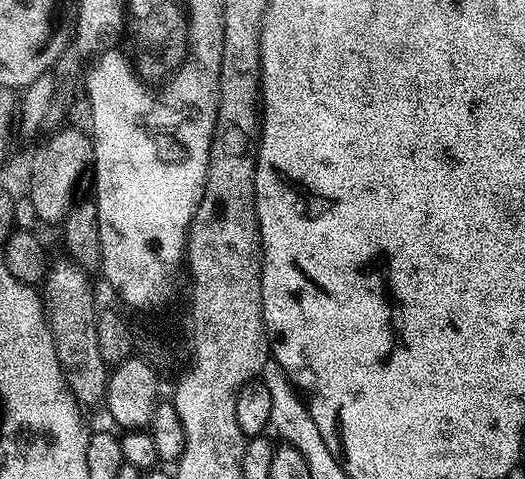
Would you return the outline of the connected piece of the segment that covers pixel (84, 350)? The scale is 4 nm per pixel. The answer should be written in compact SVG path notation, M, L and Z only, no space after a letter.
M65 263L58 264L55 268L53 265L44 281L46 320L52 330L56 358L60 358L62 373L66 376L72 394L83 406L101 405L106 395L108 366L100 358L100 350L96 346L94 296L90 293L90 286L85 278L72 268L74 266L71 263Z

